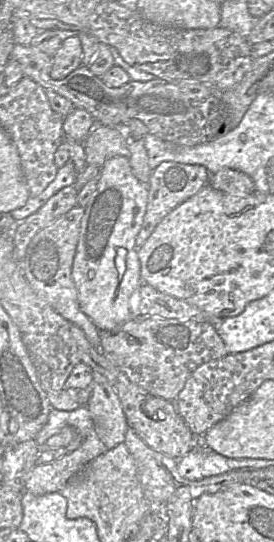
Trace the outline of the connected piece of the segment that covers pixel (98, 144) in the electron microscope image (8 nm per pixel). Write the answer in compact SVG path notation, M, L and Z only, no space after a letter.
M98 124L93 127L84 141L87 164L99 168L110 158L124 156L130 159L130 151L118 130Z

